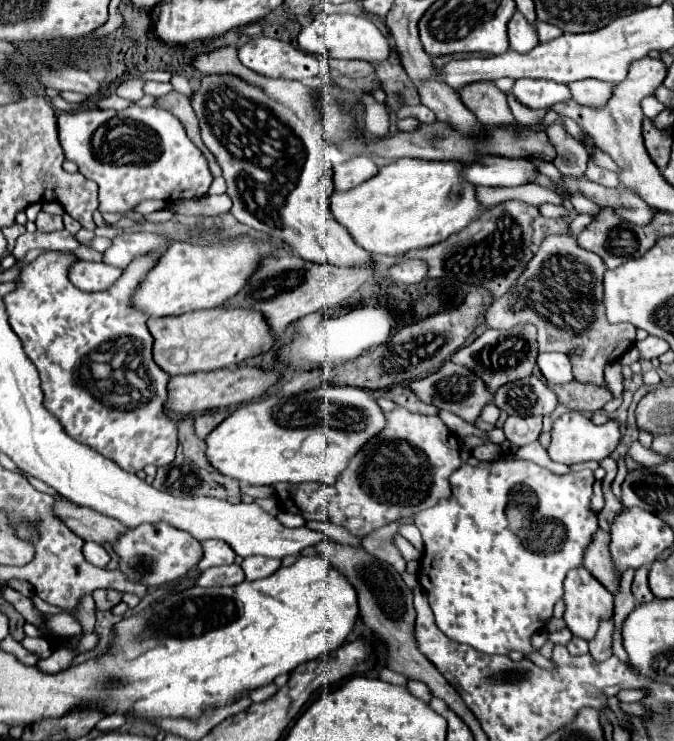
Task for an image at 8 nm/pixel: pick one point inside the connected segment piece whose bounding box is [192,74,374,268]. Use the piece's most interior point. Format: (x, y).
(288, 199)

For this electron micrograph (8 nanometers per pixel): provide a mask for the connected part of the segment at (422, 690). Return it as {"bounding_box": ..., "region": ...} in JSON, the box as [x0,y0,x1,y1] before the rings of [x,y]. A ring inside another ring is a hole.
{"bounding_box":[408,680,432,702],"region":[[[408,680],[408,690],[410,690],[410,694],[414,694],[416,698],[420,698],[424,702],[430,702],[430,698],[432,698],[432,694],[428,694],[428,686],[424,686],[424,682]]]}

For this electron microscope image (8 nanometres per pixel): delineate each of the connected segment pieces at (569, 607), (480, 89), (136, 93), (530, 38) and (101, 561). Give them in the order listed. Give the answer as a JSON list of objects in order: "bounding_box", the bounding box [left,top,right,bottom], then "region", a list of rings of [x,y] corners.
[{"bounding_box":[564,566,614,640],"region":[[[582,566],[568,572],[564,580],[564,602],[568,630],[584,640],[592,640],[600,622],[614,616],[614,596]]]},{"bounding_box":[460,82,514,126],"region":[[[474,82],[460,90],[462,102],[488,126],[510,126],[514,120],[506,94],[492,82]]]},{"bounding_box":[116,78,144,100],"region":[[[142,78],[138,80],[126,80],[116,88],[116,94],[122,98],[130,98],[130,100],[140,100],[144,96],[144,82]]]},{"bounding_box":[508,12,540,52],"region":[[[516,12],[508,22],[508,40],[510,40],[510,50],[516,52],[530,52],[534,46],[540,44],[536,26],[532,22],[528,24],[528,20],[520,12]]]},{"bounding_box":[84,542,110,568],"region":[[[92,542],[84,544],[84,556],[90,564],[100,566],[100,568],[104,568],[110,562],[110,554],[106,550],[102,550],[102,546],[98,546],[96,542],[94,544]]]}]

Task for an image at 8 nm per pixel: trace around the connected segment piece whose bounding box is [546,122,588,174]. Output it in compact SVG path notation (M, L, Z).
M560 122L552 124L546 132L548 132L550 140L556 144L556 150L558 150L558 158L554 158L556 168L562 174L584 174L586 164L588 164L586 146L582 142L574 140L572 136L568 136Z

